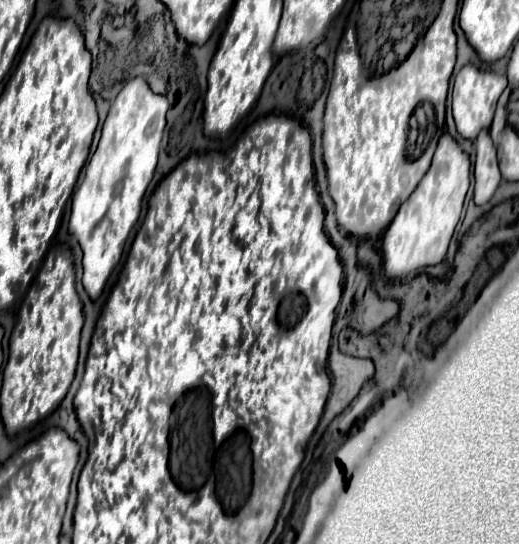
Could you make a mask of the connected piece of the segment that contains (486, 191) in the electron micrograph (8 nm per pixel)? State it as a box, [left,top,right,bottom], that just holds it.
[475,130,501,206]

